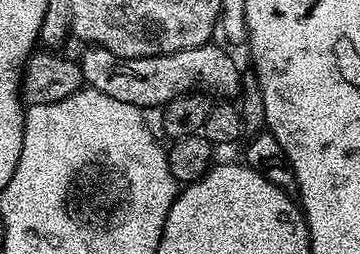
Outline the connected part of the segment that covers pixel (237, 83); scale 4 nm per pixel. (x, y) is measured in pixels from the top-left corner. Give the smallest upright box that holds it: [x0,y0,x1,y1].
[79,41,243,109]

